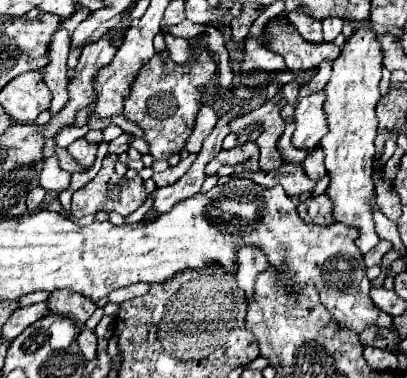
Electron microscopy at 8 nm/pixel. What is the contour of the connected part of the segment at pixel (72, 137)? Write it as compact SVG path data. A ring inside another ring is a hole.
M88 125L83 127L64 127L55 137L56 145L60 148L67 148L72 142L85 136L89 131Z

